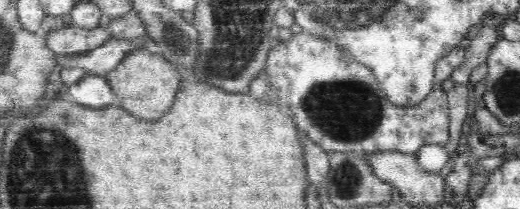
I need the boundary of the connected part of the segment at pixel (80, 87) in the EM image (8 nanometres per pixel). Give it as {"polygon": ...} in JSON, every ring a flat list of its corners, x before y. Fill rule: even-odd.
{"polygon":[[86,75,68,87,65,96,72,102,93,109,118,103,116,93,108,84,106,76]]}

